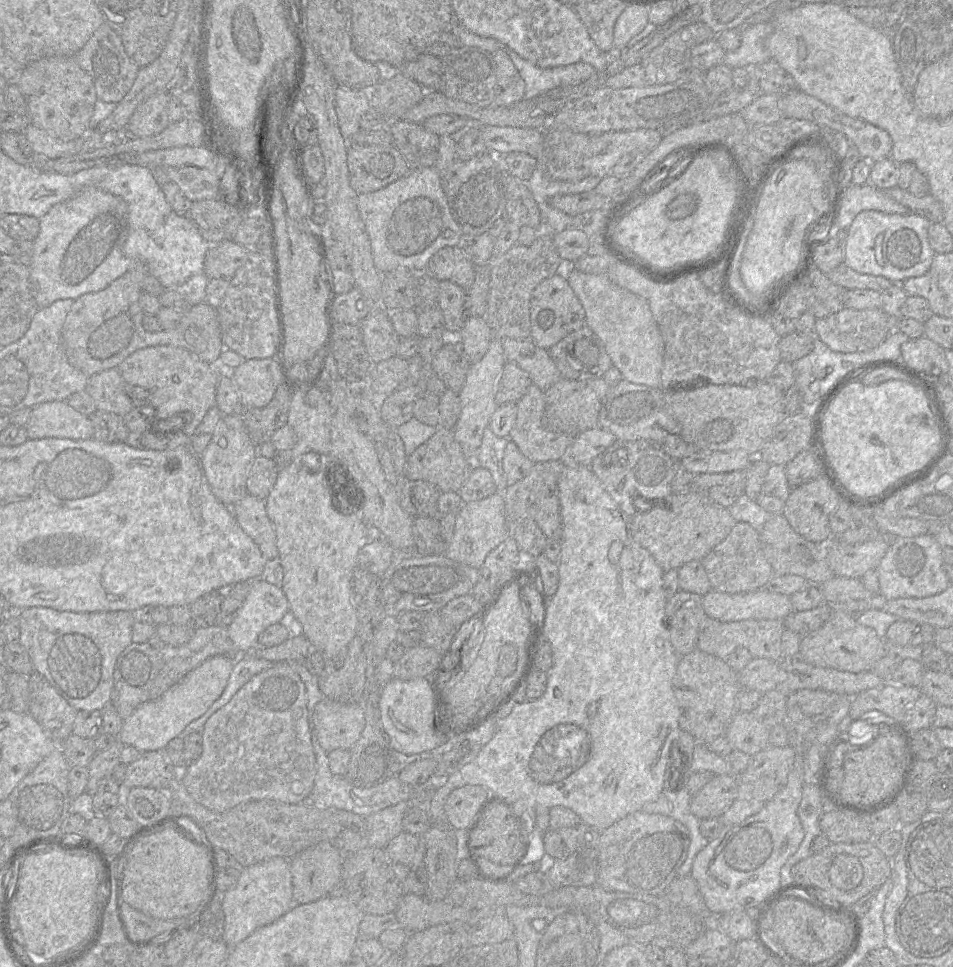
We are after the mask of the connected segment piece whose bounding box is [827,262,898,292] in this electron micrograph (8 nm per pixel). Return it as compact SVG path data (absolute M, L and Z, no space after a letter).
M840 264L838 267L827 273L827 276L829 279L839 285L844 287L845 289L871 289L871 290L876 290L876 291L884 291L885 289L888 289L890 286L893 284L898 284L898 283L893 283L889 279L883 277L883 276L874 276L874 275L868 275L868 274L861 274L858 273L848 266L844 264Z

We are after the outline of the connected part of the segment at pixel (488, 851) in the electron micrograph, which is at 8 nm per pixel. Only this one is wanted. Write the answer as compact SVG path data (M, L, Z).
M493 803L469 836L472 852L495 864L519 864L527 852L522 824L514 809Z

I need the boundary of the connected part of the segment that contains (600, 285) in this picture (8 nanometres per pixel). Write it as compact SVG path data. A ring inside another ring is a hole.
M572 268L567 271L567 280L585 310L586 325L600 338L623 379L660 388L664 340L648 302L617 285L606 273L589 274Z

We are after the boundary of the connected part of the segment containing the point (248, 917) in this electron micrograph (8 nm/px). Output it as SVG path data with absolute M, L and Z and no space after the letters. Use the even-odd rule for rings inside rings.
M277 856L241 868L237 883L228 891L222 892L224 912L222 940L231 949L255 930L276 921L298 904L300 903L295 903L293 898L290 860Z

